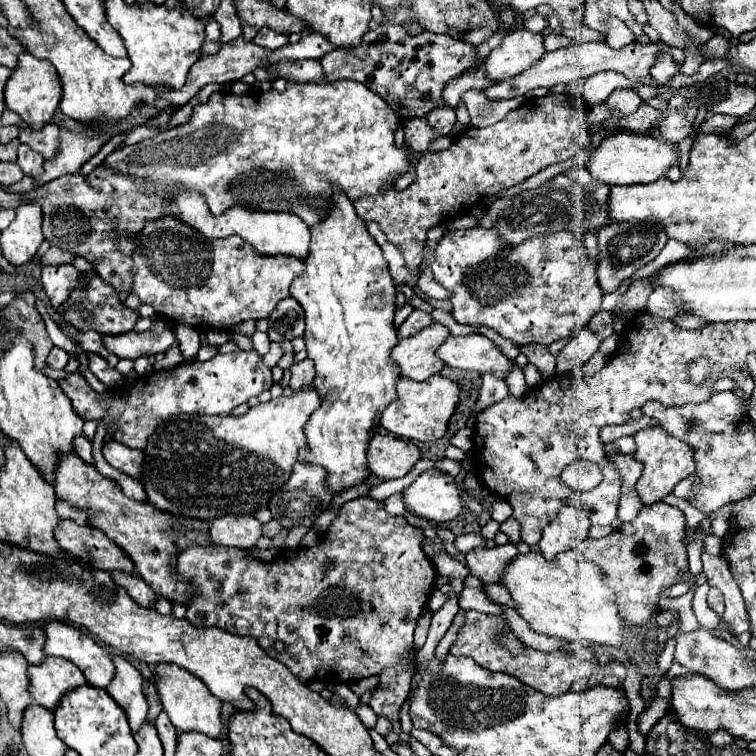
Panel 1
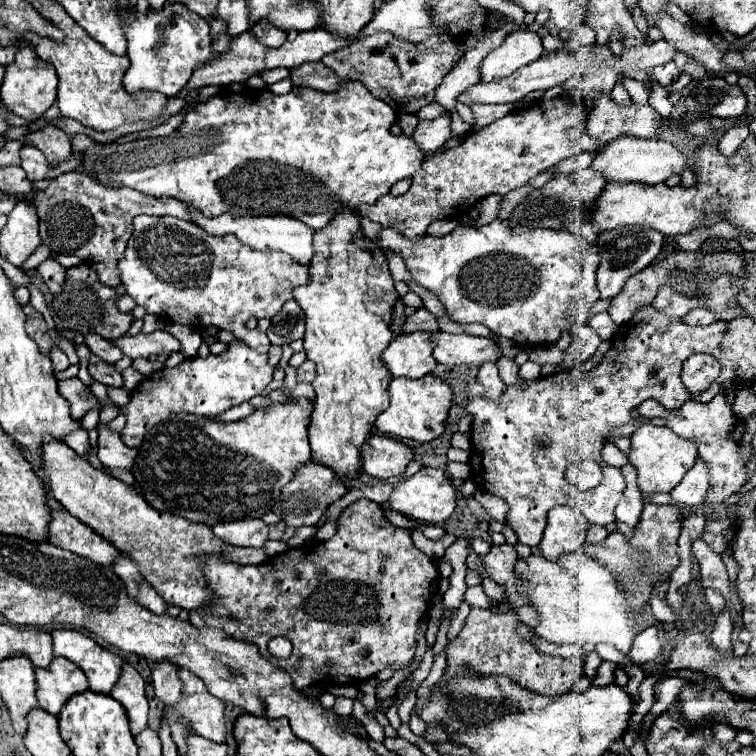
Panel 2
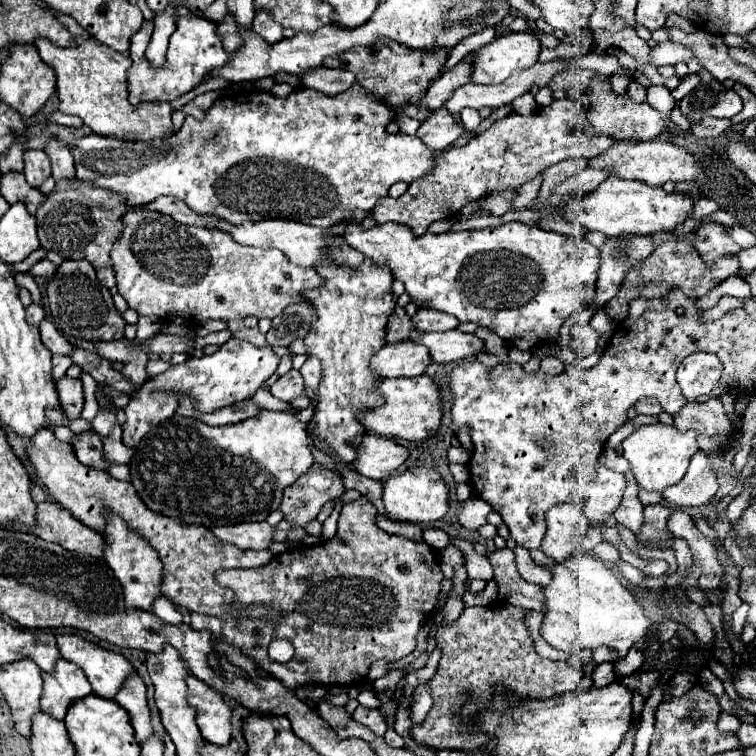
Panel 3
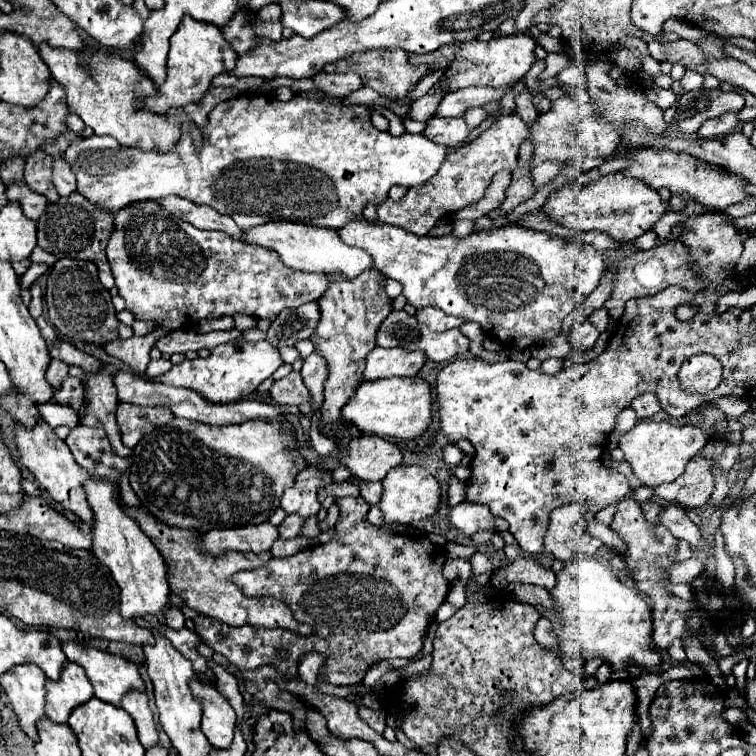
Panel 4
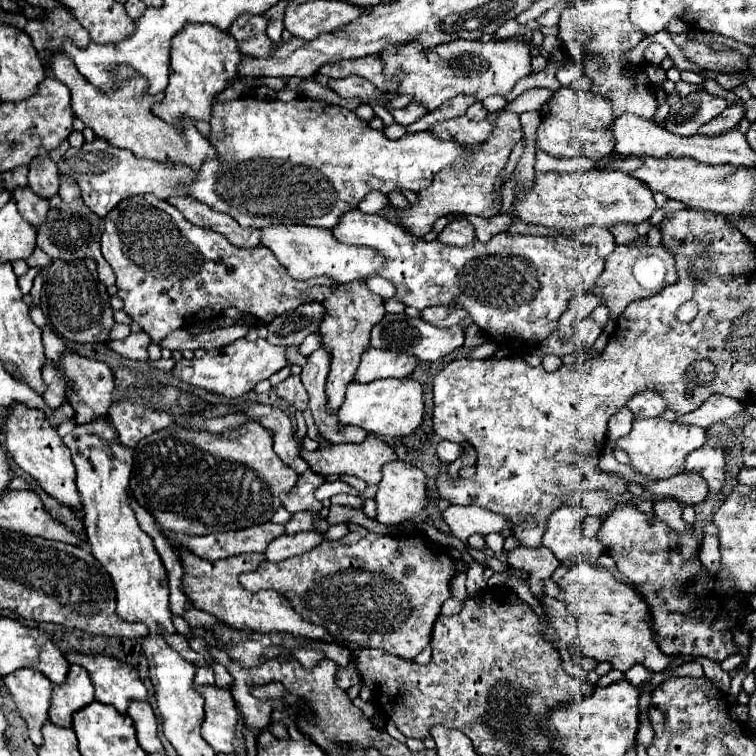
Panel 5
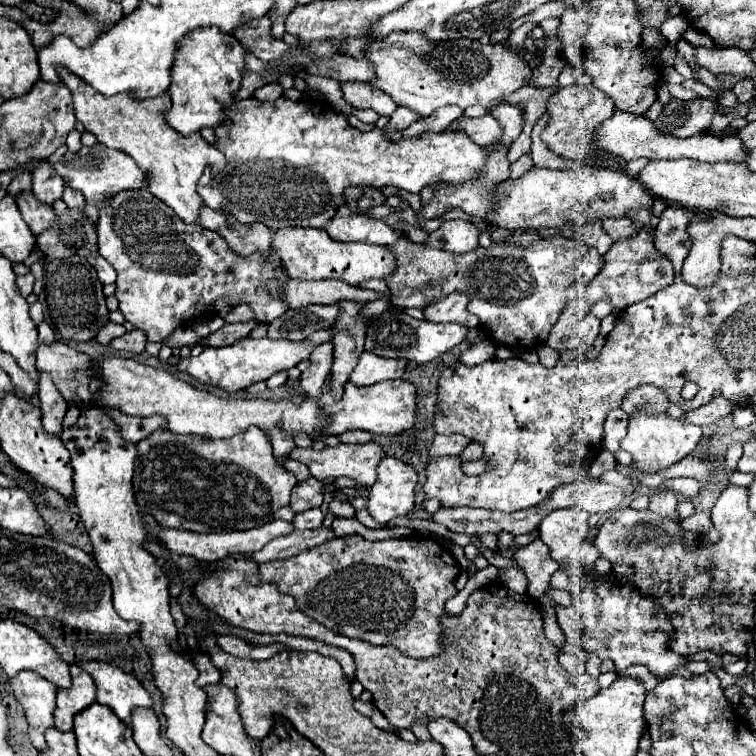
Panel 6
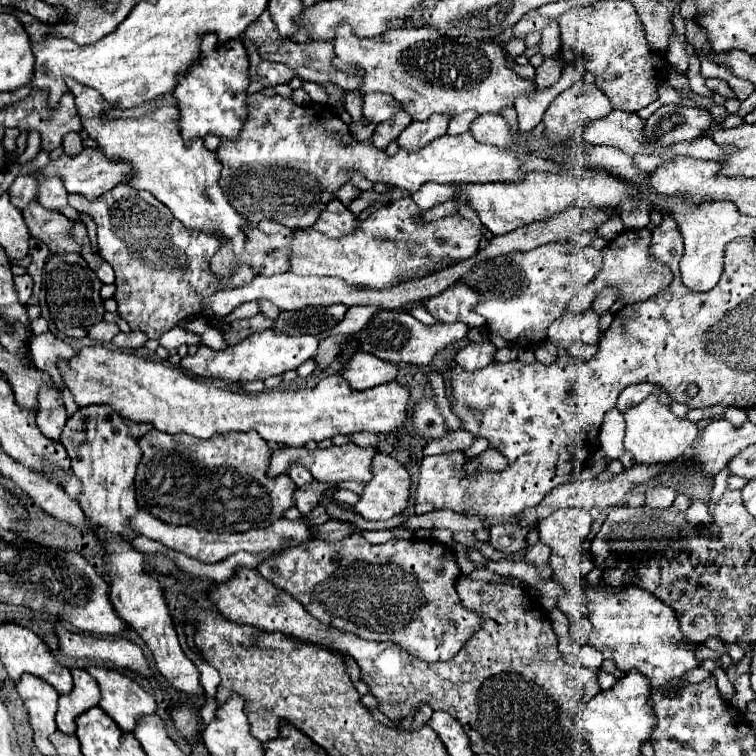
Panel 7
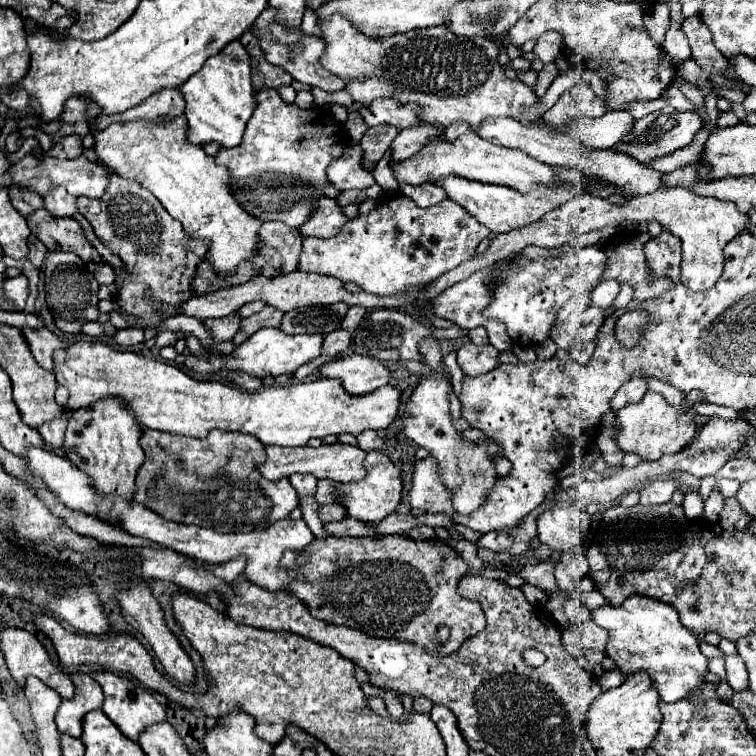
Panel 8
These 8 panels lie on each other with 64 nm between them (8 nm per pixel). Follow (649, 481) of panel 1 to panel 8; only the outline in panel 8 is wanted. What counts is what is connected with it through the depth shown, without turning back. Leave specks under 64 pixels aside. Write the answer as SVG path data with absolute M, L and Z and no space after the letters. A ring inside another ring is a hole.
M646 392L646 396L638 404L628 404L616 412L620 422L618 446L624 452L634 452L642 460L658 460L664 454L676 454L692 444L696 436L696 422L686 414L680 414L674 406L670 406L662 394Z

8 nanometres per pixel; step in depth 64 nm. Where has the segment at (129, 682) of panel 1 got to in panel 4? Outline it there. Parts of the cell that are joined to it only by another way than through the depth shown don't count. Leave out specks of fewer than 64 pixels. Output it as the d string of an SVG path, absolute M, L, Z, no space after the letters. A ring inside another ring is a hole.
M128 690L122 700L120 700L120 706L132 716L134 724L136 724L136 732L140 732L140 744L144 748L156 744L156 728L154 728L154 718L152 718L152 712L148 708L148 696L144 690Z

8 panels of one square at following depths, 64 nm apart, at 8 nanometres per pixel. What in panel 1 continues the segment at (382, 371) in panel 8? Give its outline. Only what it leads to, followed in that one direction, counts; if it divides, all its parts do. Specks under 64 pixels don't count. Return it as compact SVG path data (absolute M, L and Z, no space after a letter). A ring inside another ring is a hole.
M434 322L416 336L400 340L400 344L392 350L392 358L398 362L402 376L422 382L438 374L444 368L444 362L436 356L436 350L448 336L450 330L444 324Z

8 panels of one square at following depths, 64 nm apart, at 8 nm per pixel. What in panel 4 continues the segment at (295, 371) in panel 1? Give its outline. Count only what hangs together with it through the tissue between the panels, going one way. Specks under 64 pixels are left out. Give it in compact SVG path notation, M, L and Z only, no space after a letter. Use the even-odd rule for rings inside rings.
M312 352L308 358L304 358L304 366L302 366L302 378L306 388L312 394L312 402L316 404L316 408L324 402L324 380L326 380L326 362L322 358L318 358L316 352Z

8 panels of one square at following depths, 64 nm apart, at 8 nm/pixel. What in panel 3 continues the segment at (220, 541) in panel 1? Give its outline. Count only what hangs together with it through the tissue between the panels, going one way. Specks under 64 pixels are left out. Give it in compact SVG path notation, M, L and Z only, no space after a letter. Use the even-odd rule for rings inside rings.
M242 522L234 526L212 528L214 536L242 550L266 550L272 544L272 526L268 522Z

